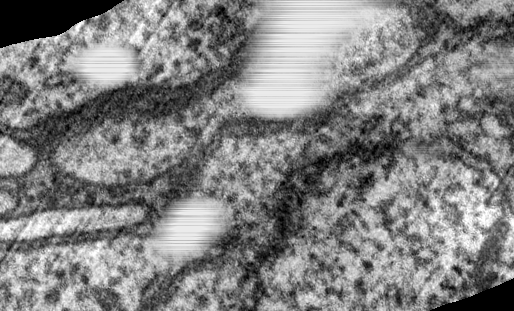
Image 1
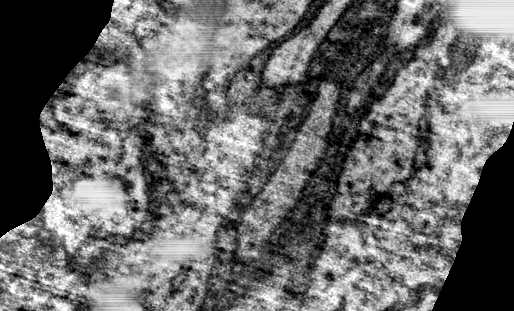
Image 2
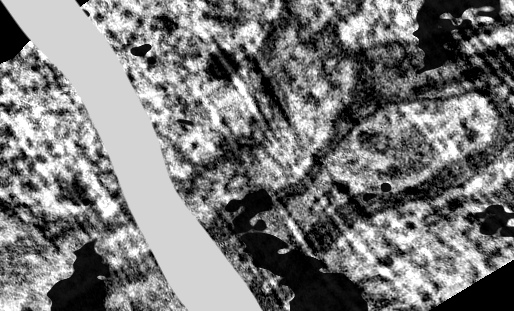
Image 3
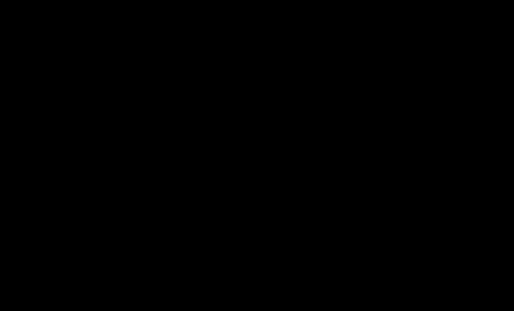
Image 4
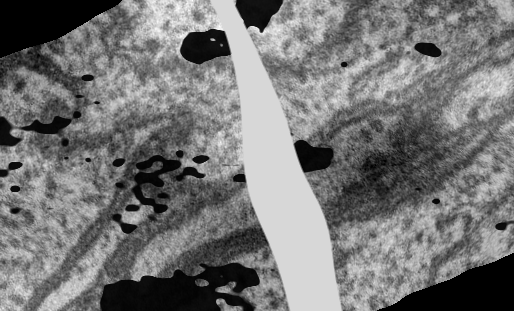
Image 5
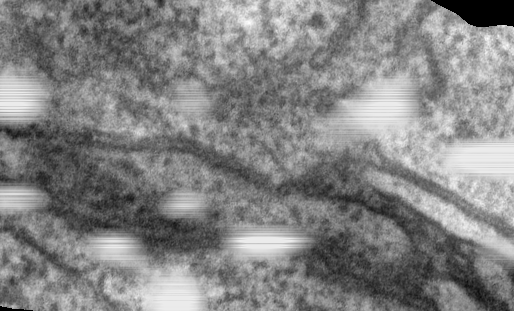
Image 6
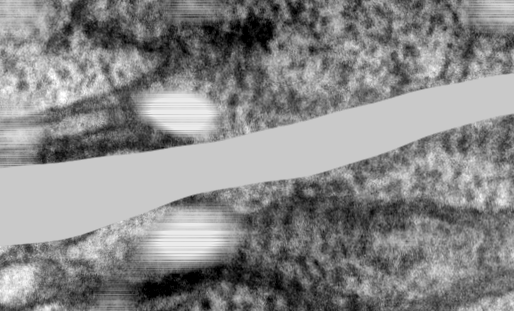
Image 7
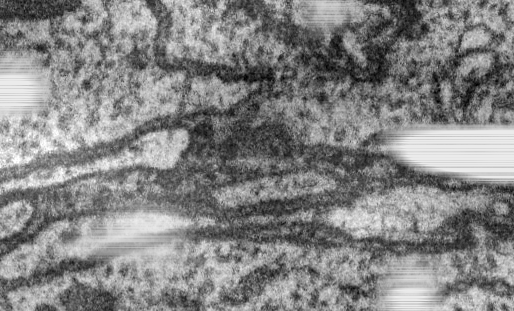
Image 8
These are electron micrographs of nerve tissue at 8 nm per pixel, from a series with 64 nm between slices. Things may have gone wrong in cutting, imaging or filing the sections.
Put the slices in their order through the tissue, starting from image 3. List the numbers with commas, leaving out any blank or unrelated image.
3, 7, 1, 6, 5, 2, 8

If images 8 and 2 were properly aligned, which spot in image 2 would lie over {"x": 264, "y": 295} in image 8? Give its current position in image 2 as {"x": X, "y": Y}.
{"x": 381, "y": 220}

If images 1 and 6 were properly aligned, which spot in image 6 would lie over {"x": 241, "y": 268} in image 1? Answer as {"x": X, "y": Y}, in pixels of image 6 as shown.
{"x": 337, "y": 75}

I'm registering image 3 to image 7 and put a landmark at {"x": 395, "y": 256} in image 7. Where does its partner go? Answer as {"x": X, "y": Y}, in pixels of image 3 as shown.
{"x": 152, "y": 299}

